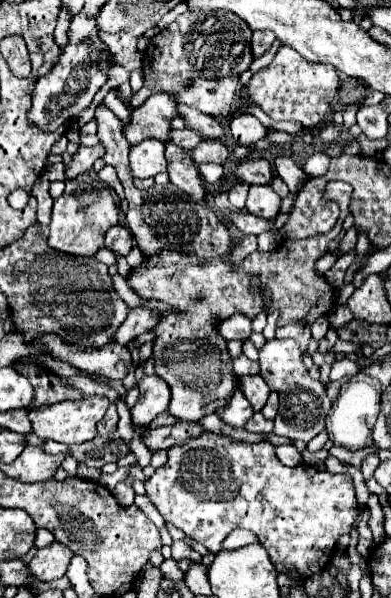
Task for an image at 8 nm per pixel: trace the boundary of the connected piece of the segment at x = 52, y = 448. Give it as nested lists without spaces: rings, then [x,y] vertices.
[[[45,440],[40,446],[41,449],[47,454],[69,454],[69,446],[63,443],[58,443],[52,440]]]

